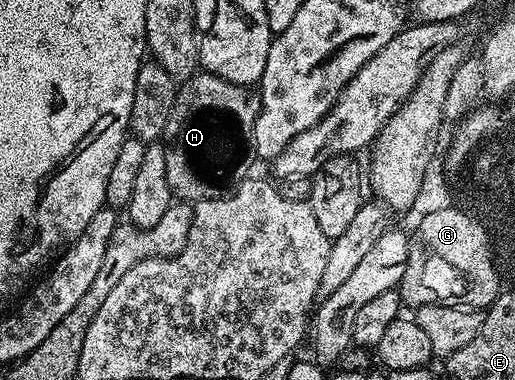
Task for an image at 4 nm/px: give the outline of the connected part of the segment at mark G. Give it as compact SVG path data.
M451 207L426 215L414 226L408 243L406 271L398 286L400 300L409 310L427 305L458 305L472 301L469 308L484 311L484 301L495 293L496 283L489 265L488 248L479 226L468 221L467 212Z

